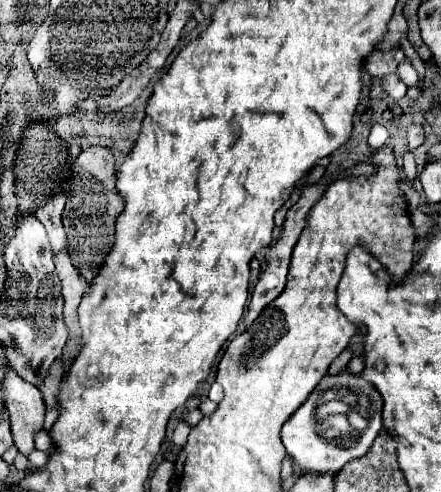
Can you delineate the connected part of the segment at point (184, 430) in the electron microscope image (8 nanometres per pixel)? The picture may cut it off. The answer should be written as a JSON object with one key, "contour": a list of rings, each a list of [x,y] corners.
{"contour":[[[179,422],[179,424],[177,424],[177,428],[175,428],[175,432],[173,432],[173,442],[175,442],[177,448],[183,448],[183,446],[187,444],[189,432],[191,432],[191,426],[189,426],[187,422]]]}

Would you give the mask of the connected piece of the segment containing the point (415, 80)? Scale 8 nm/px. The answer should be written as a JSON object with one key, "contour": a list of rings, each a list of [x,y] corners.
{"contour":[[[405,60],[405,62],[399,66],[399,78],[401,78],[407,86],[419,86],[419,82],[421,82],[417,70],[411,66],[409,60]]]}

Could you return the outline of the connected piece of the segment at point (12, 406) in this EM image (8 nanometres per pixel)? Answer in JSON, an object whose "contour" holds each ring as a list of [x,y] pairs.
{"contour":[[[7,368],[5,378],[1,382],[1,390],[5,394],[5,410],[9,412],[11,432],[15,436],[15,446],[21,454],[29,454],[35,444],[35,434],[43,428],[45,402],[37,386],[25,382],[13,368]]]}

